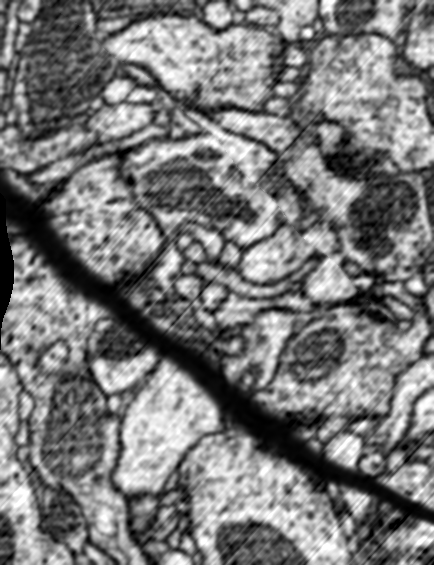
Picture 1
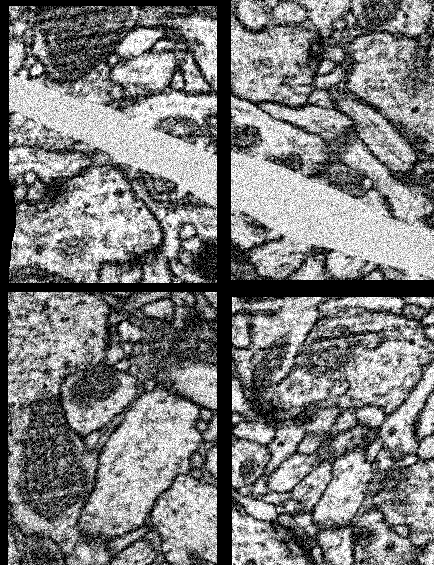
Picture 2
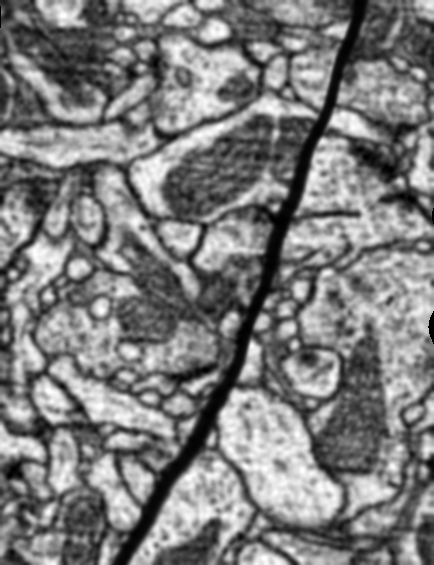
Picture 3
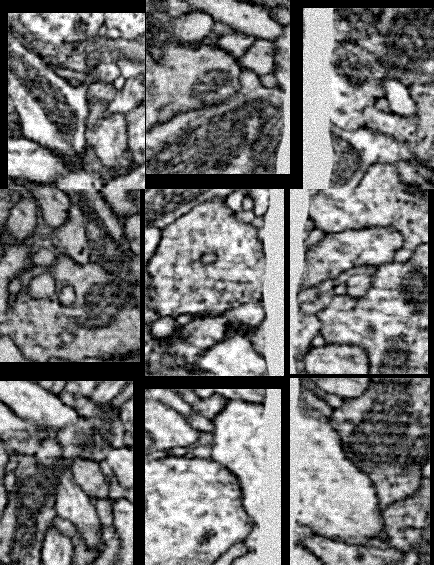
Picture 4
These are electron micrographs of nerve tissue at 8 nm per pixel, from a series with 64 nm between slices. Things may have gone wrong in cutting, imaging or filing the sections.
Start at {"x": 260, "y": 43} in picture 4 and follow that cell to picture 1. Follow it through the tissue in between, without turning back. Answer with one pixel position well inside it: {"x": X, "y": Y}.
{"x": 182, "y": 125}

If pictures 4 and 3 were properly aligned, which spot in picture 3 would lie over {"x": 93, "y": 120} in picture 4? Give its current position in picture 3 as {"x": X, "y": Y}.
{"x": 112, "y": 104}

